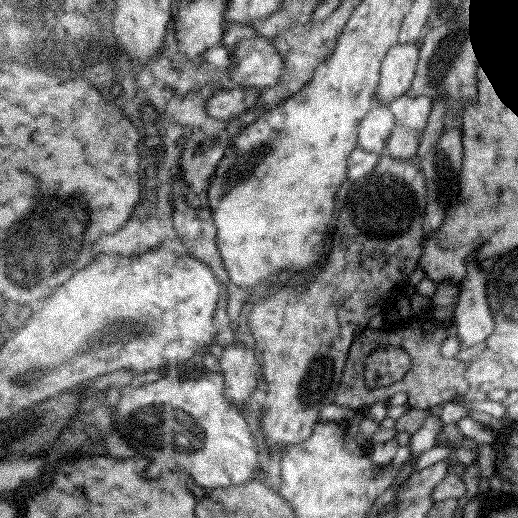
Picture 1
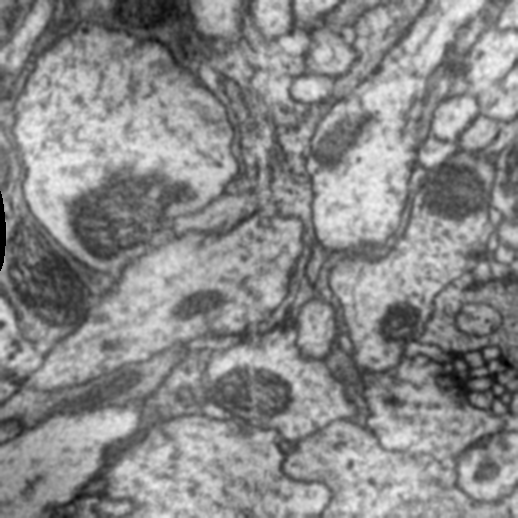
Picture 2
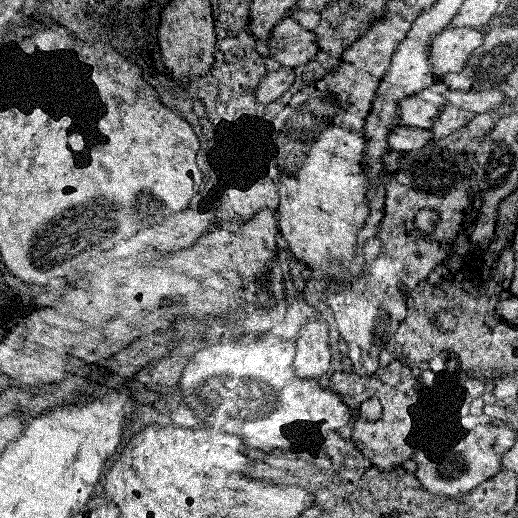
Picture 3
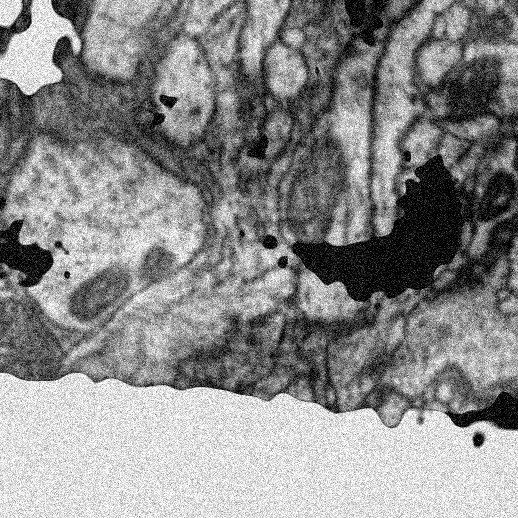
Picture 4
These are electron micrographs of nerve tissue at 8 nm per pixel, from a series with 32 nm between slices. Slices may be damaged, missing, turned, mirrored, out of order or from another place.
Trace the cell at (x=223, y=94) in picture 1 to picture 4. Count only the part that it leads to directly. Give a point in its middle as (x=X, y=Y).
(x=275, y=132)

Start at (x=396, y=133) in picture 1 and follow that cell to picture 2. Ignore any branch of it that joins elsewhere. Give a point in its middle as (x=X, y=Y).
(x=481, y=133)

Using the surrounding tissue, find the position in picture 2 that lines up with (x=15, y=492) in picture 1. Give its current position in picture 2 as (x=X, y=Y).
(x=98, y=444)

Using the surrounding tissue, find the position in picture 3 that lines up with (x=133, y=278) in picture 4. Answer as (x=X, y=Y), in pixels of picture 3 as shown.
(x=117, y=224)

